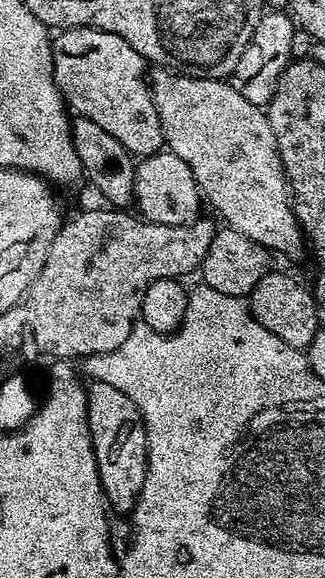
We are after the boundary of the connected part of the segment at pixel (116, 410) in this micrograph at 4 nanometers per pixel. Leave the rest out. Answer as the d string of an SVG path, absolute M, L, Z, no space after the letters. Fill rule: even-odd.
M90 381L87 386L89 396L89 431L93 441L95 460L99 468L101 490L110 511L128 515L139 500L143 480L147 472L147 432L145 419L139 408L119 388L112 384Z

